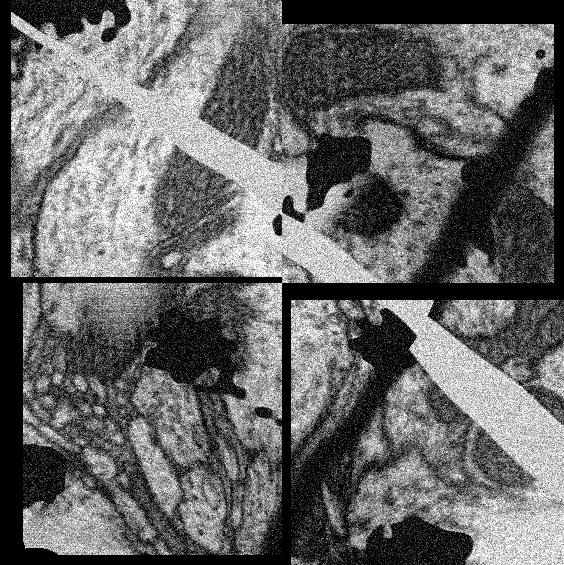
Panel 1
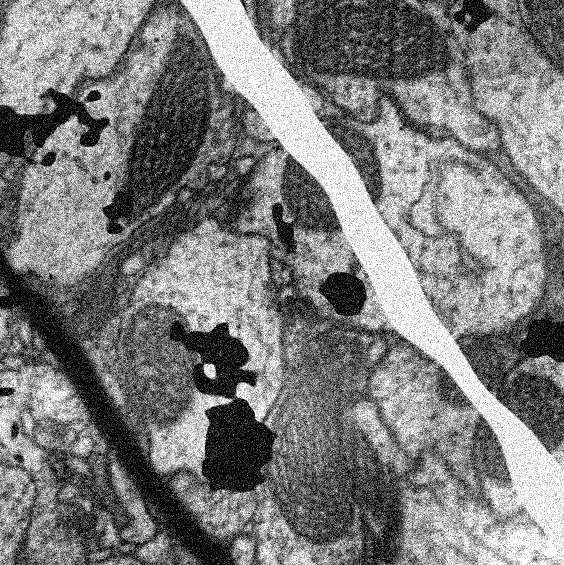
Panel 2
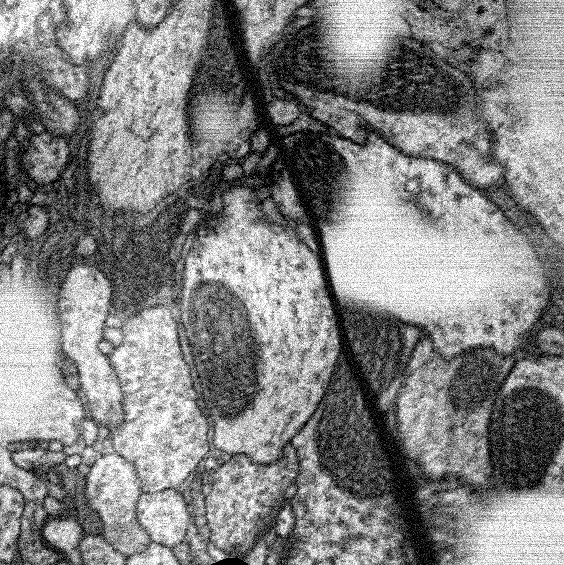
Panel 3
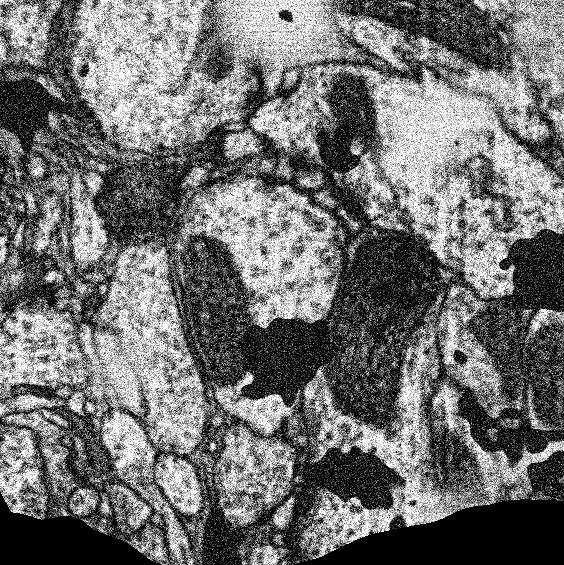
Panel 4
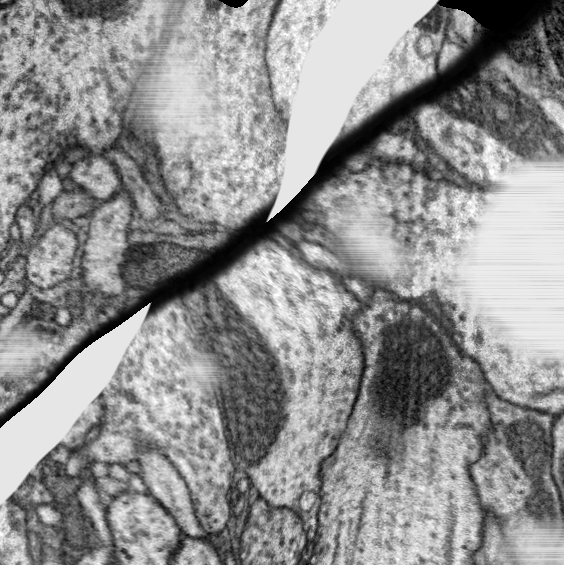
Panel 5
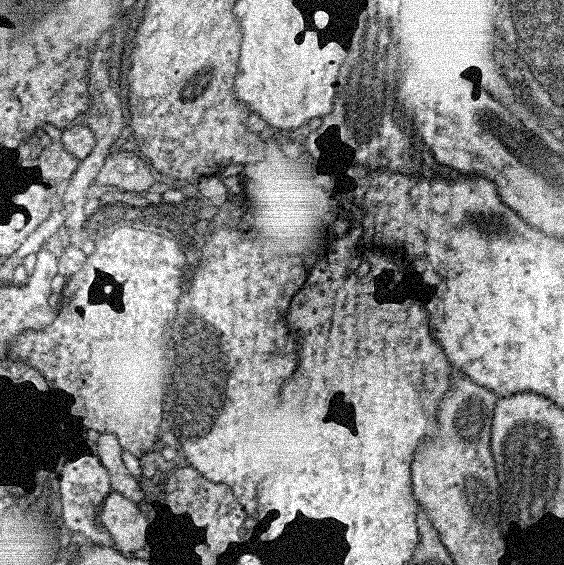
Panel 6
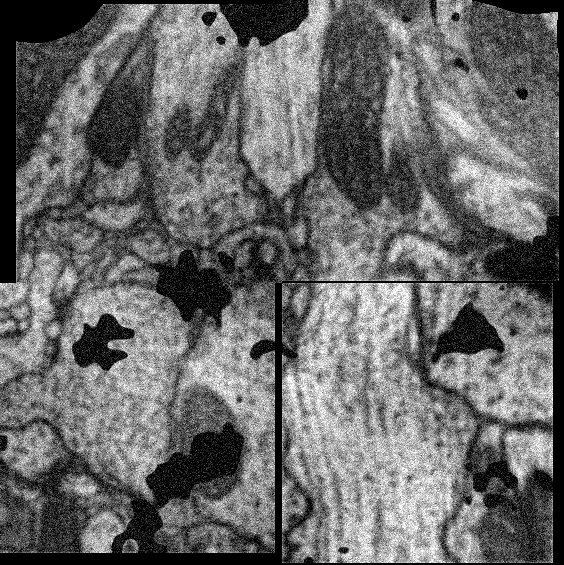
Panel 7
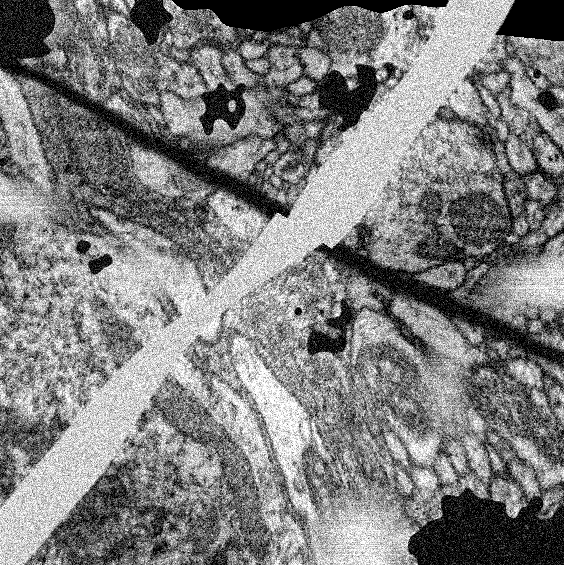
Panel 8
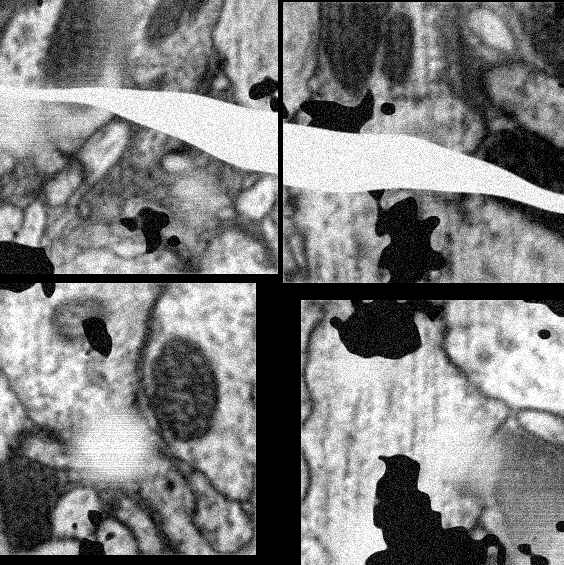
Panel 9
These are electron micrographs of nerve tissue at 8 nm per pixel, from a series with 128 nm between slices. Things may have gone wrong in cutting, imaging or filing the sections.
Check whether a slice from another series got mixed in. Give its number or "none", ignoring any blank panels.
8

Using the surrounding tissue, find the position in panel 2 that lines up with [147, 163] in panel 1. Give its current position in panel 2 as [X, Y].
[98, 166]

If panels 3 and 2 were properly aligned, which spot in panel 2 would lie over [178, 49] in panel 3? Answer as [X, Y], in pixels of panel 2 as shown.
[140, 86]

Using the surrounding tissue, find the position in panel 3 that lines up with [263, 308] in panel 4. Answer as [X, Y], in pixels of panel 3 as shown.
[275, 367]

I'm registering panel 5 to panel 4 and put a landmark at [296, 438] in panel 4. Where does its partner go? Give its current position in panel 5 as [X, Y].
[308, 505]

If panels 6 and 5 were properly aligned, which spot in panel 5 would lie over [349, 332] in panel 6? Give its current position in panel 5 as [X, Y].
[403, 359]

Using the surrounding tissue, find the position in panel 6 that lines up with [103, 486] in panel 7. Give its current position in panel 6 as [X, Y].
[90, 432]

